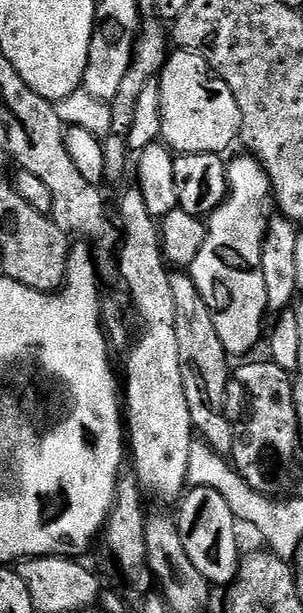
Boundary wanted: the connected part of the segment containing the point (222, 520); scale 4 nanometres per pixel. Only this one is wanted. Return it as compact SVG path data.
M194 486L187 491L188 514L192 517L192 523L186 526L186 545L188 555L194 563L194 568L202 572L202 576L210 584L225 582L231 584L236 580L236 573L240 567L242 549L236 539L236 526L238 519L232 515L230 504L214 488L209 486Z

